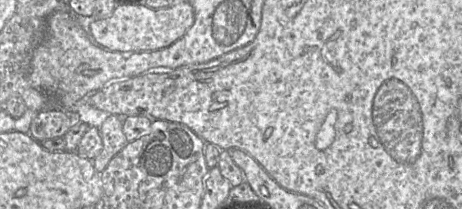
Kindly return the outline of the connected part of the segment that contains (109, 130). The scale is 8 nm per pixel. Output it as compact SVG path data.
M108 115L100 125L103 148L92 162L95 169L102 173L111 159L128 143L123 132L123 119L116 115Z

